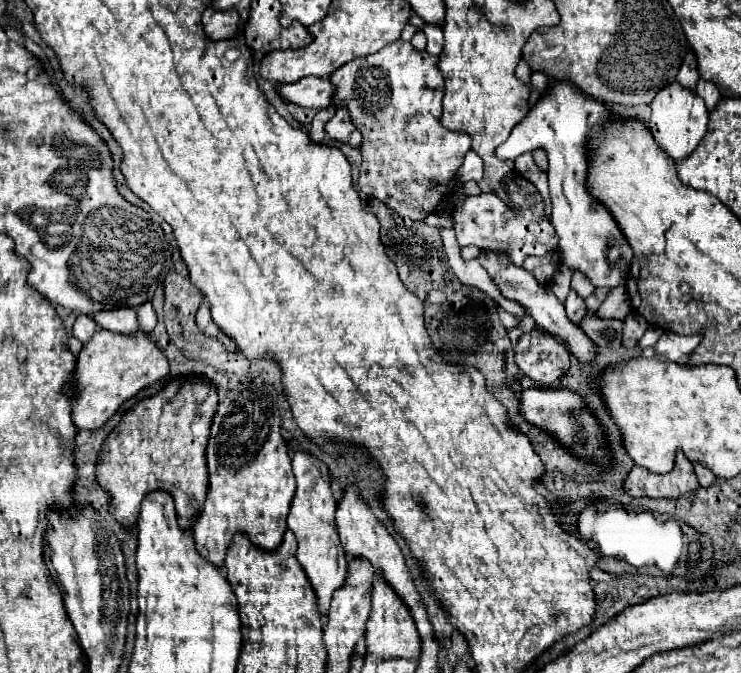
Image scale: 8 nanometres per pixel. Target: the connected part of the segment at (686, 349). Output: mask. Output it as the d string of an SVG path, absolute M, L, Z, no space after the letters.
M664 332L654 346L654 352L664 362L682 362L700 344L700 340L702 340L700 334L678 336L678 334Z

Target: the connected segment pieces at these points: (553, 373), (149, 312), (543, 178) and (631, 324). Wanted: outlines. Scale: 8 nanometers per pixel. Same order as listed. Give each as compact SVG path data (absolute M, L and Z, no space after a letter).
M538 328L522 334L514 352L522 374L530 376L538 386L556 384L570 368L570 352L566 346Z
M146 302L136 312L138 312L138 330L150 334L154 330L154 326L156 326L156 312L154 312L152 304Z
M520 154L518 160L514 160L514 164L516 164L516 170L524 178L528 178L532 184L536 184L538 192L546 200L546 214L550 214L550 196L548 196L548 176L546 176L546 172L536 166L532 154Z
M630 312L624 320L624 340L622 340L622 344L626 348L634 348L640 342L642 334L648 330L646 326L648 326L646 320L642 316L638 316L638 312Z

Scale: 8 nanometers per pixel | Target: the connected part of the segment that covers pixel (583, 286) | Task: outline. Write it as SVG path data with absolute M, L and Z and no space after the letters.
M574 272L574 276L572 276L572 288L574 288L582 298L588 298L588 296L594 292L594 286L592 286L584 276L580 276L578 272Z

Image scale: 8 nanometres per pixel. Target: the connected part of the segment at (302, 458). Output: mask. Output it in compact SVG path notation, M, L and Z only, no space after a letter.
M296 452L292 458L294 476L298 482L296 496L290 506L288 514L288 530L294 532L298 540L298 552L296 558L302 564L306 576L310 578L312 588L318 596L320 612L326 614L330 608L330 598L336 588L340 588L346 580L346 554L340 544L336 524L334 524L334 512L336 512L336 500L332 496L332 476L326 468L326 476L320 468L314 466L314 458L302 452Z

